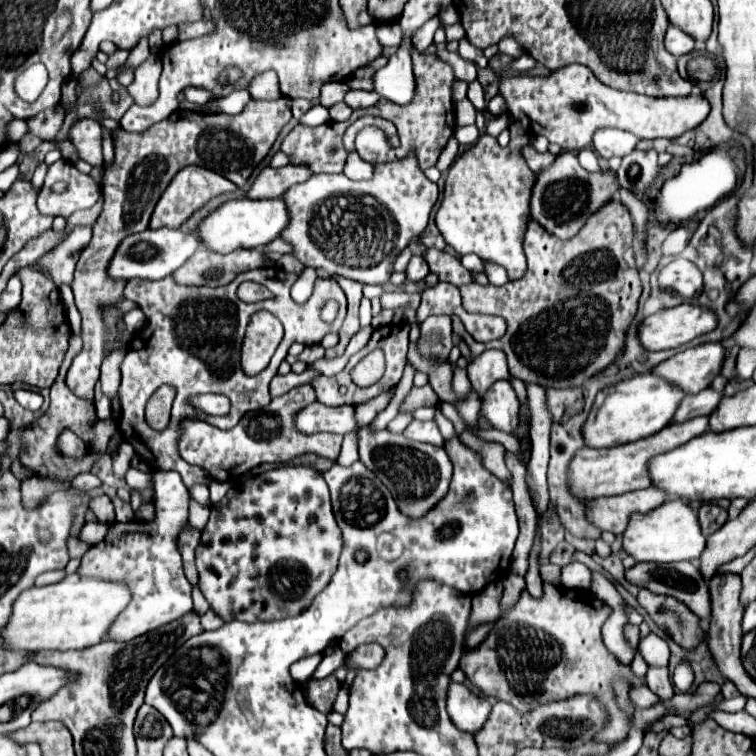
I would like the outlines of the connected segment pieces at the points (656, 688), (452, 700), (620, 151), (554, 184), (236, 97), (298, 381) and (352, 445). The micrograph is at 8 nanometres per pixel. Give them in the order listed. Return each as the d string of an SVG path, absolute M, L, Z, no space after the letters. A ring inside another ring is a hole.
M648 667L646 685L660 697L660 701L670 701L676 695L666 667Z
M450 683L448 689L448 715L460 731L476 733L488 719L492 705L486 699L476 697L466 685Z
M600 129L592 141L592 149L604 159L610 159L610 157L622 159L628 153L632 153L636 145L638 145L638 139L632 133L620 131L620 129Z
M562 151L558 159L536 179L530 201L530 217L538 221L550 235L566 241L572 239L584 227L588 215L596 213L600 205L614 201L616 195L618 195L618 181L612 171L590 173L584 167L580 167L572 151Z
M232 91L230 95L220 97L216 101L216 109L224 111L224 113L240 113L246 107L248 101L250 101L250 93L248 91Z
M306 369L306 371L304 371L304 373L300 373L300 375L296 375L296 373L276 375L276 377L272 379L272 383L270 383L270 395L272 395L272 397L280 397L280 395L288 393L290 389L294 389L294 387L300 387L300 385L308 383L310 379L314 379L314 377L318 377L318 375L320 375L320 373L310 371L310 369Z
M350 433L350 435L344 437L342 451L340 451L340 457L338 457L336 463L340 463L340 465L352 465L357 460L359 460L358 437L356 437L356 433Z

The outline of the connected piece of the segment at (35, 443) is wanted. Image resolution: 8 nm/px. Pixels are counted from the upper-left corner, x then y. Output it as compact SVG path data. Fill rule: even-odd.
M72 335L70 337L70 347L66 351L66 357L62 361L62 367L60 367L60 375L57 376L54 381L54 385L50 388L50 405L48 411L34 419L32 423L26 423L22 427L22 451L20 451L20 461L30 467L32 471L36 471L40 477L48 477L48 479L60 479L60 481L72 481L78 473L84 473L84 471L90 471L92 465L104 455L104 449L108 447L108 439L102 437L102 433L110 431L114 433L116 431L116 423L114 421L102 421L96 417L96 411L94 411L94 405L88 403L88 401L82 401L78 399L66 385L66 371L74 359L74 355L80 351L82 347L82 339L78 335ZM64 429L70 429L74 431L86 445L88 445L88 453L82 457L82 459L72 459L72 457L64 457L60 451L58 451L58 437Z

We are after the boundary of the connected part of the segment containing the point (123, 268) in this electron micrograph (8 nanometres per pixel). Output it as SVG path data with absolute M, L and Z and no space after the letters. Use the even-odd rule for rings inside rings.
M160 227L160 229L146 229L142 233L134 233L130 237L126 237L120 247L114 253L114 259L110 261L110 277L114 279L162 279L166 275L172 275L180 265L184 265L184 261L188 261L188 257L192 257L192 253L196 253L204 243L200 241L198 233L184 233L180 229L168 229L168 227Z

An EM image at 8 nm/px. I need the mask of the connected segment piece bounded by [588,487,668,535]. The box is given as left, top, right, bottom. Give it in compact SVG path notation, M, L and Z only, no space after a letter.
M656 487L612 497L600 497L588 503L588 519L602 531L612 531L620 535L628 527L628 517L632 517L632 513L650 513L666 499L668 493Z

